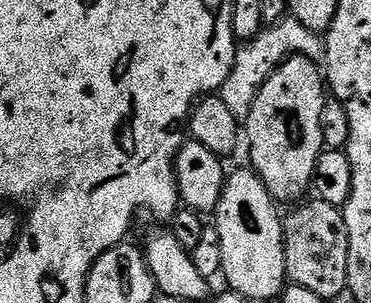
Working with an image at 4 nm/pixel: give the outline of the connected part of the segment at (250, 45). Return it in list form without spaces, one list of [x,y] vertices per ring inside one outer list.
[[[285,17],[280,22],[257,31],[237,50],[234,69],[230,77],[226,77],[226,81],[218,92],[220,99],[226,101],[226,105],[230,105],[230,113],[234,113],[236,119],[247,120],[250,109],[254,105],[254,97],[258,97],[262,85],[266,85],[268,78],[276,72],[289,55],[301,55],[317,61],[323,60],[324,39],[321,32],[306,29],[302,21]]]

